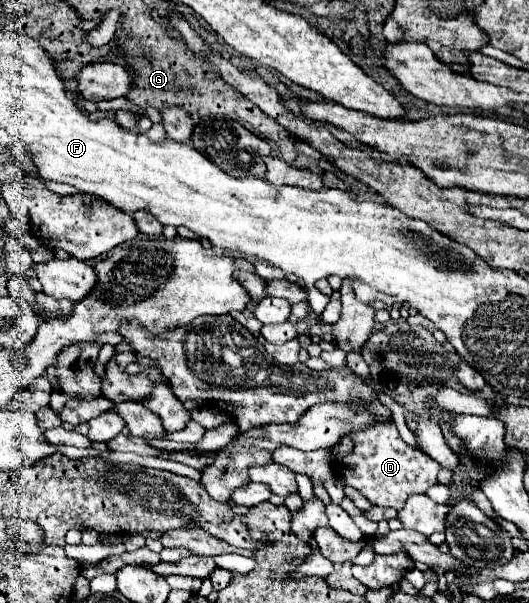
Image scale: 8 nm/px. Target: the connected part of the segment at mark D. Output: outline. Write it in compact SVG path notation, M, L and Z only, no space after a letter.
M390 424L380 426L368 426L364 430L356 430L348 434L354 448L350 456L344 456L334 466L336 478L342 482L342 486L356 488L364 498L368 498L370 504L402 510L404 502L412 494L424 494L430 486L438 484L438 468L440 464L432 460L428 454L424 454L418 448L408 446L400 434L398 428Z

